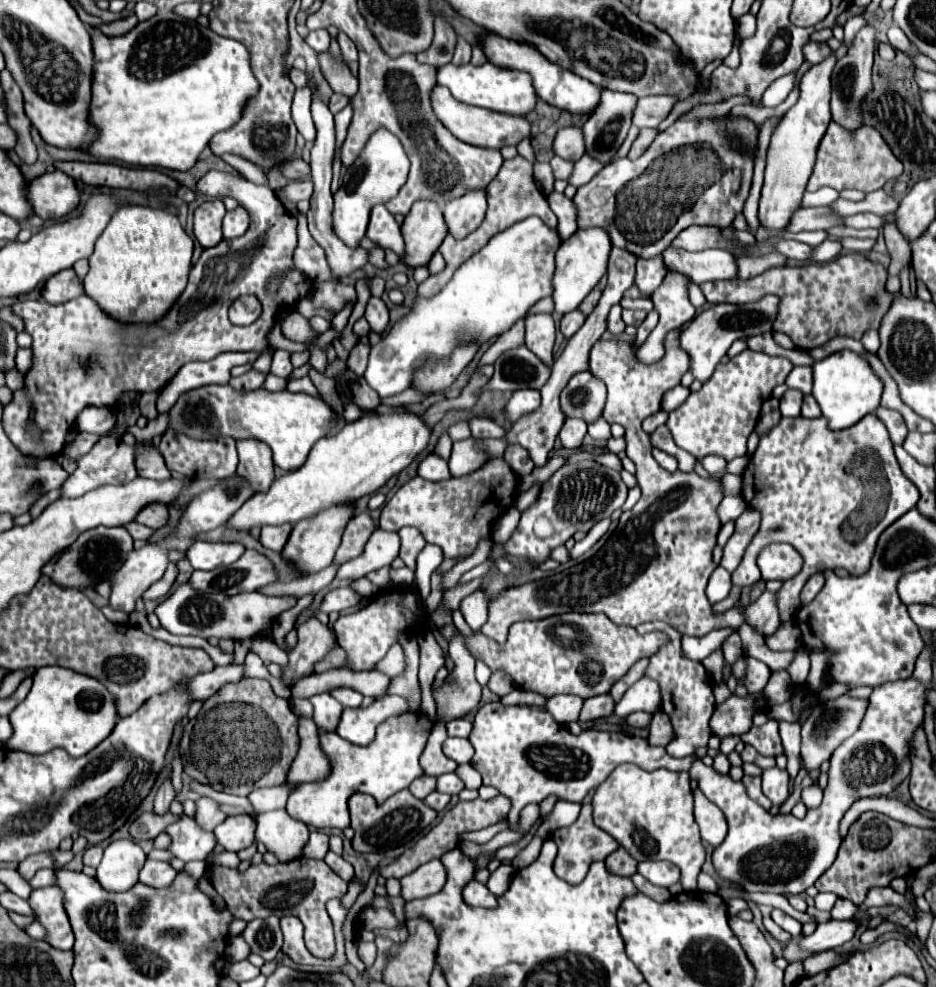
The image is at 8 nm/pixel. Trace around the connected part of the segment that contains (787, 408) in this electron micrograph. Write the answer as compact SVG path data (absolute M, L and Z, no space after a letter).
M787 389L787 393L781 397L781 415L783 417L797 417L801 413L801 391Z

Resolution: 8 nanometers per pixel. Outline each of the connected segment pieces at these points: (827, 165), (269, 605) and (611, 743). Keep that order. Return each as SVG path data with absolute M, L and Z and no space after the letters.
M835 121L829 123L829 129L819 145L817 163L807 183L807 191L817 191L819 187L833 187L837 191L843 189L859 189L865 193L881 189L889 179L897 179L903 173L901 161L893 157L891 149L885 145L881 135L871 127L861 127L849 131Z
M189 583L179 585L163 603L157 605L155 615L173 635L199 635L203 639L241 639L249 637L249 633L257 633L267 619L275 619L285 609L291 609L297 603L295 597L267 597L261 593L239 593L233 597L225 597L223 593L197 593L189 589Z
M483 705L475 715L469 741L475 747L471 765L483 775L483 785L499 789L499 793L513 803L509 811L511 827L517 823L517 815L525 805L541 803L549 795L581 803L581 799L601 785L621 763L633 763L645 771L659 767L669 771L689 771L697 759L695 755L683 759L671 757L665 753L665 747L651 747L645 739L629 737L621 731L587 729L573 735L563 725L549 719L543 709L527 705Z

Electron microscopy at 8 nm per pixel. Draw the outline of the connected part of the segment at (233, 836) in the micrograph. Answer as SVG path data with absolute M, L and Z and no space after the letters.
M251 815L227 817L221 825L215 827L217 843L227 851L241 851L249 847L255 839L255 825Z

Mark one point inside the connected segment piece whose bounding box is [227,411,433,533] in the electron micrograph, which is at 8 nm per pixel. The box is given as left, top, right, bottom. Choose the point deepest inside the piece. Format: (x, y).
(365, 454)

